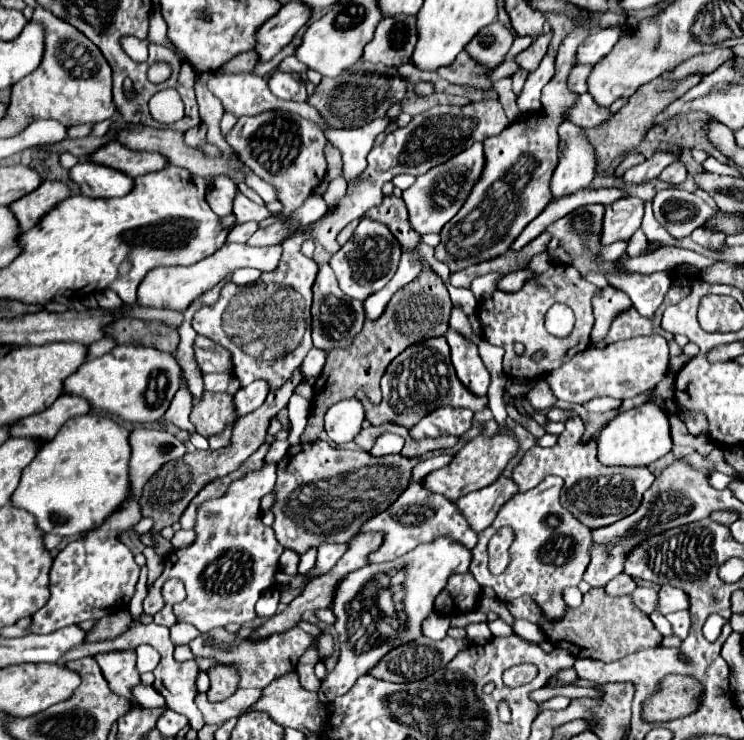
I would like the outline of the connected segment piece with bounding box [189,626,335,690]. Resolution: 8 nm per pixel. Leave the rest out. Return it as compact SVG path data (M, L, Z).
M299 626L289 628L285 632L279 632L279 634L271 634L271 636L261 638L261 640L240 638L235 632L227 632L225 628L213 628L213 630L197 636L195 640L191 640L189 648L193 650L195 656L211 658L215 664L233 666L239 672L239 688L258 688L262 690L273 680L293 672L305 650L315 648L317 654L319 654L319 660L325 660L333 654L335 644L333 636L329 633L321 632L319 636L313 638L311 634L303 632Z

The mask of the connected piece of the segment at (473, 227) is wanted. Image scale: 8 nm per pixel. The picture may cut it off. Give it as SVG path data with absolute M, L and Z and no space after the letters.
M575 26L563 38L555 60L555 76L543 88L541 94L541 110L521 114L499 136L491 136L483 142L483 172L475 182L471 194L467 196L463 208L443 226L441 242L435 248L437 260L445 262L451 268L451 272L505 254L513 240L521 234L521 230L533 218L537 218L549 202L553 202L549 182L559 162L557 128L567 118L567 112L575 106L577 100L577 94L571 92L567 86L567 78L571 68L575 66L577 48L583 44L587 36L587 28Z

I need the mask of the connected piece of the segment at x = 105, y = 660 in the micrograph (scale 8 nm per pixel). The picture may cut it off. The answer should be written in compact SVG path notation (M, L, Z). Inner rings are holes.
M115 650L105 654L95 654L93 658L97 660L105 680L109 682L109 688L115 694L133 700L131 688L141 682L139 672L135 668L135 650Z

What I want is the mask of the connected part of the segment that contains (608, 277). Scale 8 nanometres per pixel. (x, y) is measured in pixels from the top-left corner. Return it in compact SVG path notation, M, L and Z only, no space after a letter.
M655 272L655 274L585 274L585 280L599 288L619 288L623 290L639 314L651 318L655 310L661 306L665 292L671 286L671 272Z

